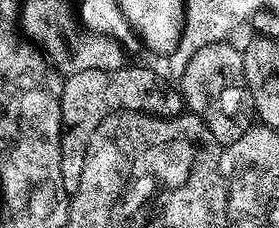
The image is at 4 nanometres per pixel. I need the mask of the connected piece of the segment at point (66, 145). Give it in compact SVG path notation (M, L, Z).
M124 64L119 70L89 70L67 77L62 83L62 139L60 140L60 176L70 195L80 187L88 142L96 126L105 117L121 110L137 110L156 117L172 118L184 110L182 91L163 75L146 66Z

